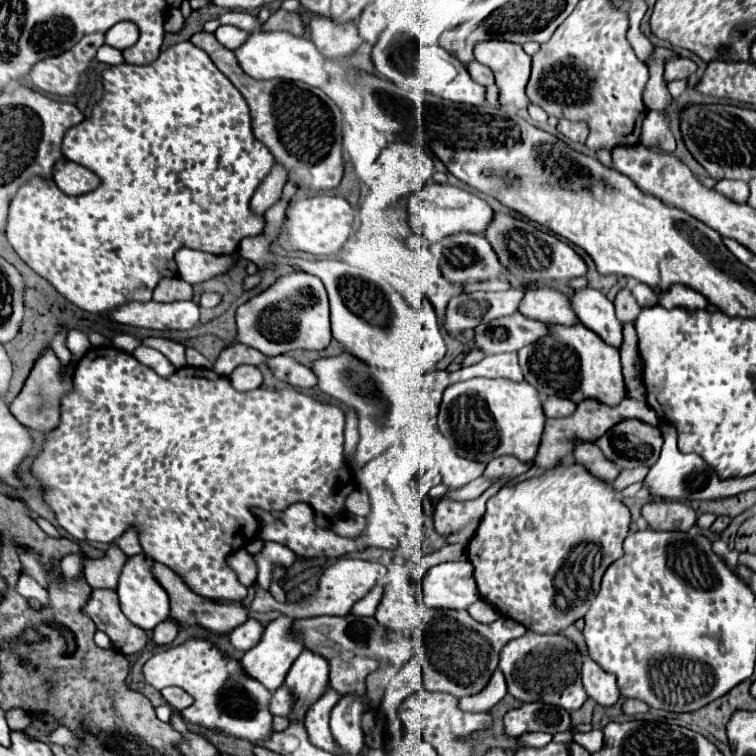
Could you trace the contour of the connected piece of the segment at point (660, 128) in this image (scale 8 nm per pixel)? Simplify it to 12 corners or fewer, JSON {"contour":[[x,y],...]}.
{"contour":[[646,113],[640,141],[672,153],[676,141],[664,113]]}

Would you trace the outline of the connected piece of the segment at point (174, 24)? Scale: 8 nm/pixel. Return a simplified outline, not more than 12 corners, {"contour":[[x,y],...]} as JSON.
{"contour":[[170,9],[164,31],[180,33],[184,17],[180,9]]}

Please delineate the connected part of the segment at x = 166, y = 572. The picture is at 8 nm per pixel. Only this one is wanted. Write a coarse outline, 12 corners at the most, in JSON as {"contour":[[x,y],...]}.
{"contour":[[152,565],[178,625],[228,635],[248,619],[240,603],[192,593],[172,569]]}

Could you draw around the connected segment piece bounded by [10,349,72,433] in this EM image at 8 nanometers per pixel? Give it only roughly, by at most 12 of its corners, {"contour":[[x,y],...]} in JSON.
{"contour":[[48,349],[12,401],[12,415],[28,429],[50,431],[70,381],[58,377]]}

